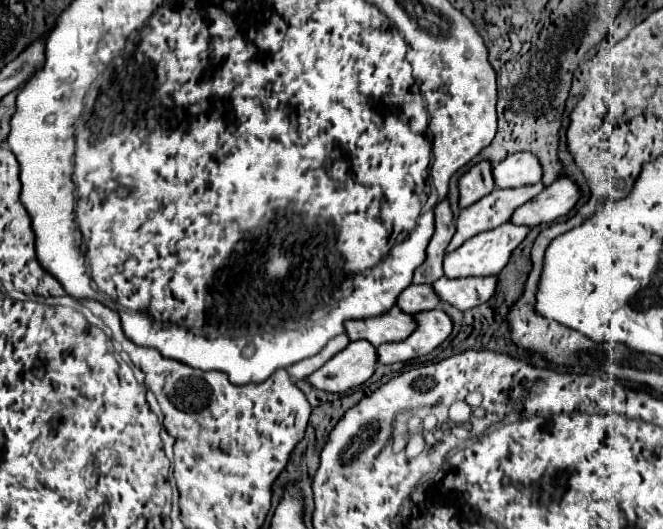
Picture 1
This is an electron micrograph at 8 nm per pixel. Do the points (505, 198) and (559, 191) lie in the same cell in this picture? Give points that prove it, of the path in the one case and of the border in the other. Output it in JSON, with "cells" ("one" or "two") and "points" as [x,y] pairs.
{"cells":"two","points":[[511,220],[513,213],[521,205],[539,196],[546,190],[546,186]]}

